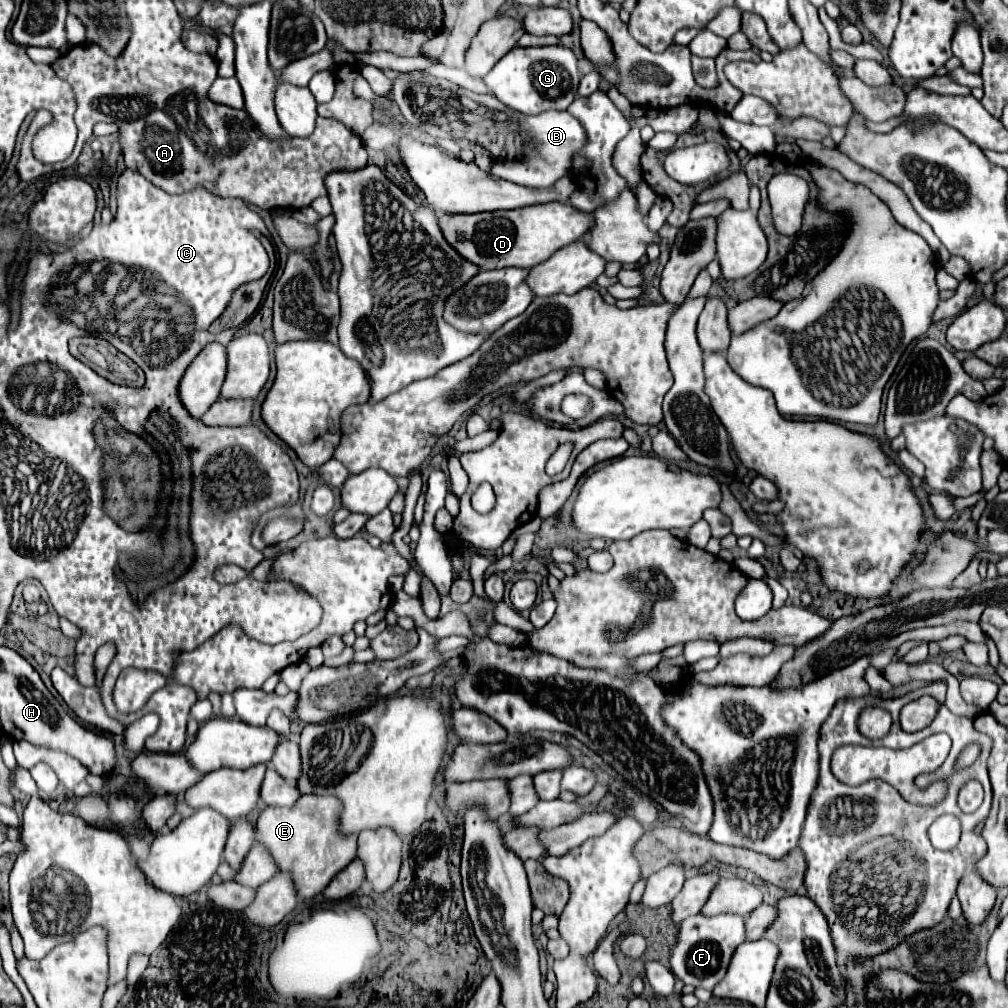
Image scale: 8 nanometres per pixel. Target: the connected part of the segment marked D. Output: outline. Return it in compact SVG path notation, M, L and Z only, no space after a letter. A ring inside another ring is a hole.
M550 202L482 214L440 214L438 224L446 242L450 242L450 246L454 246L462 258L474 262L480 270L500 270L510 266L532 268L546 262L562 246L580 240L590 230L592 218L570 204Z

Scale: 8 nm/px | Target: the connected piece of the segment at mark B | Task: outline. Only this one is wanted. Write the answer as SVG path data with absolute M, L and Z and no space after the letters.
M556 110L542 112L542 114L530 116L530 118L522 115L520 123L526 123L528 132L534 136L534 144L523 154L522 162L519 162L519 159L514 162L492 160L484 148L480 152L480 157L475 158L475 162L484 170L490 168L489 172L492 175L494 175L494 165L496 165L496 168L499 169L496 176L515 184L524 184L528 188L548 188L558 178L562 178L570 172L570 158L574 158L574 150L580 150L586 144L586 132L582 130L582 124L572 114L556 112Z

